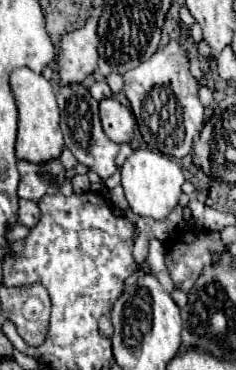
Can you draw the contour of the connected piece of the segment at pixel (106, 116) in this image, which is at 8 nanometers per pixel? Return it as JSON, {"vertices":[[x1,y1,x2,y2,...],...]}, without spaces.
{"vertices":[[107,98,99,102,99,116,103,122,105,134,117,142,125,144,133,138,133,128,135,128,135,118,129,108,125,108,121,102,115,98]]}

